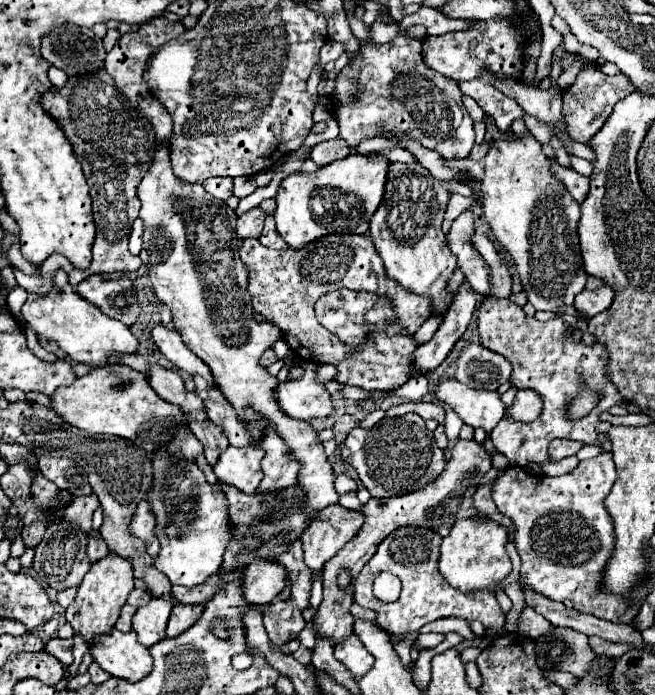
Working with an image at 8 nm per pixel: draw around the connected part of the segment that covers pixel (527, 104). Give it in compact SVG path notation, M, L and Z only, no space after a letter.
M483 74L479 80L485 82L485 84L493 84L497 90L501 90L509 98L517 100L517 104L527 114L547 122L553 128L553 132L557 132L555 124L557 124L559 118L563 118L559 88L555 90L555 86L551 86L549 90L541 90L541 88L533 88L531 84L527 86L527 84L521 84L521 82L499 82L499 80L491 78L489 74Z

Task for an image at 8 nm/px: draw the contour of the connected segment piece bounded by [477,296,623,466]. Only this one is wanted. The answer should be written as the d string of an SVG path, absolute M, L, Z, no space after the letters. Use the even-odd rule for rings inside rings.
M485 298L481 308L477 310L477 328L481 334L481 344L503 358L507 358L513 366L511 384L515 388L533 388L543 398L543 410L533 422L516 422L511 417L503 420L493 428L491 442L499 454L503 454L511 466L527 466L531 462L543 464L547 462L547 446L555 438L579 440L585 444L597 444L597 422L599 414L607 412L621 398L617 386L609 380L607 366L609 354L603 344L585 346L583 342L575 344L571 338L563 336L567 324L561 316L555 316L547 322L539 322L537 318L525 316L523 308L513 304L509 298ZM579 388L595 388L603 392L601 402L579 422L571 422L565 418L565 404L571 396L577 396Z

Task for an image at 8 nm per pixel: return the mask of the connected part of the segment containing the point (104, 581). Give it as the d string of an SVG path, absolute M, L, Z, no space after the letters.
M109 554L107 558L93 564L91 570L85 574L81 586L77 588L75 602L65 612L65 620L73 626L75 634L83 636L83 640L87 644L95 642L95 638L109 634L113 630L113 626L119 618L119 612L121 612L123 604L127 602L127 596L133 588L135 586L133 586L131 562L127 562L125 558L121 558L117 554Z

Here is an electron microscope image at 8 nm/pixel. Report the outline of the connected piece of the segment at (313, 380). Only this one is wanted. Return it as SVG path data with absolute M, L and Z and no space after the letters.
M304 363L303 378L287 380L277 386L277 398L283 412L297 420L323 418L333 412L333 400L325 384L317 380L317 364Z

